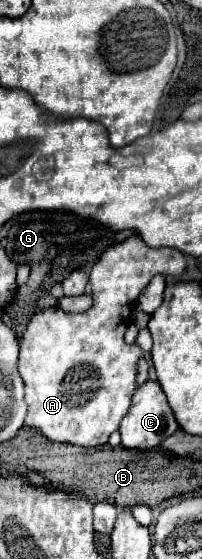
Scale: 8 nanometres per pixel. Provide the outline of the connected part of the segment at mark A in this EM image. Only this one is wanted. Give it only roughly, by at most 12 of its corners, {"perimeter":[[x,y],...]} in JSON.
{"perimeter":[[136,235],[90,271],[94,305],[50,307],[20,339],[26,425],[98,447],[144,355],[124,341],[176,249]]}

